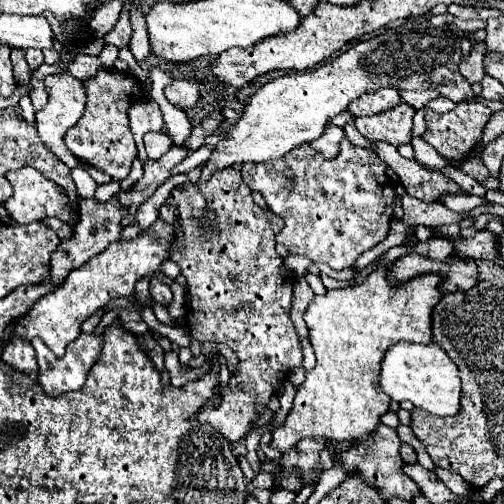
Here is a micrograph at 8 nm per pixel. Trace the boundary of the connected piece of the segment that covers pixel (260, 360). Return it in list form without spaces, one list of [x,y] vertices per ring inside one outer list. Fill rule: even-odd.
[[[233,167],[217,169],[211,179],[203,183],[183,183],[175,187],[163,203],[159,217],[167,223],[175,223],[177,229],[171,259],[181,267],[181,273],[187,279],[191,301],[191,309],[187,313],[187,329],[191,339],[197,343],[225,343],[239,357],[239,373],[231,375],[229,385],[223,387],[219,407],[211,407],[211,403],[207,403],[197,415],[199,423],[213,425],[223,433],[229,445],[233,445],[253,429],[259,413],[267,407],[269,397],[279,389],[281,381],[287,379],[287,373],[303,363],[301,339],[289,317],[295,273],[285,267],[283,257],[279,257],[275,251],[273,227],[283,227],[283,221],[273,211],[263,211],[253,203],[249,185]]]

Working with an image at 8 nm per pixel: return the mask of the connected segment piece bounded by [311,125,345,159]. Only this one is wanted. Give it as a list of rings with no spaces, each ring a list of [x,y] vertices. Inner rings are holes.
[[[327,125],[323,137],[315,139],[315,141],[311,143],[311,147],[317,149],[325,159],[333,159],[333,157],[337,157],[337,153],[339,153],[339,143],[341,143],[343,137],[345,137],[345,133],[343,133],[341,127]]]

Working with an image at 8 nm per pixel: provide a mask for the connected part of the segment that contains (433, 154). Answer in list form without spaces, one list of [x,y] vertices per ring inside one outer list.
[[[415,137],[411,145],[413,145],[413,149],[415,149],[415,159],[417,159],[417,161],[421,161],[421,163],[425,163],[425,165],[429,165],[429,167],[435,167],[435,169],[441,169],[441,167],[447,165],[447,159],[441,157],[425,139]]]

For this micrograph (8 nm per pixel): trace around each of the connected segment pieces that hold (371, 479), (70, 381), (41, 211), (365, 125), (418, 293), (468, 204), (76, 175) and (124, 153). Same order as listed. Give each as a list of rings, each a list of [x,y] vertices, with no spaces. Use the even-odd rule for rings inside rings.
[[[379,425],[379,429],[375,431],[375,437],[367,437],[367,441],[361,441],[359,447],[351,447],[347,451],[339,453],[339,459],[343,461],[345,469],[349,469],[349,475],[361,475],[367,483],[375,483],[381,497],[399,497],[399,499],[407,499],[413,501],[419,495],[419,489],[415,489],[415,481],[411,481],[407,475],[403,475],[401,471],[401,455],[399,455],[399,437],[397,431],[387,427],[387,425]]]
[[[81,333],[73,343],[67,345],[67,353],[63,357],[55,357],[39,337],[31,339],[35,351],[37,351],[37,363],[39,363],[39,377],[37,381],[43,385],[47,395],[61,395],[65,391],[79,391],[85,385],[85,377],[91,369],[91,365],[97,361],[99,349],[101,349],[101,335],[95,333]]]
[[[23,167],[19,171],[11,171],[5,175],[13,187],[13,195],[3,201],[3,207],[7,209],[9,217],[21,225],[25,223],[33,223],[33,221],[41,221],[45,217],[57,217],[69,225],[75,225],[79,221],[79,215],[71,209],[67,195],[59,189],[59,185],[51,183],[49,179],[45,179],[37,169],[33,167]]]
[[[401,101],[395,109],[369,117],[355,117],[355,125],[363,137],[371,141],[387,141],[393,147],[411,143],[415,109]]]
[[[375,263],[377,267],[367,277],[367,281],[359,285],[351,285],[345,289],[327,291],[325,295],[315,295],[313,303],[309,305],[305,313],[305,323],[311,333],[311,345],[317,357],[315,369],[307,371],[305,383],[297,389],[295,403],[287,415],[287,421],[283,427],[273,431],[273,447],[279,451],[287,451],[295,447],[299,439],[305,437],[323,437],[323,439],[335,439],[335,441],[351,441],[361,439],[369,433],[373,433],[379,425],[381,415],[389,409],[389,397],[379,389],[379,365],[385,355],[385,351],[399,343],[399,341],[411,341],[411,343],[431,343],[431,313],[433,307],[439,303],[441,291],[439,285],[445,281],[443,275],[427,273],[417,275],[411,281],[389,285],[387,283],[387,265]]]
[[[449,195],[449,197],[443,199],[443,205],[445,205],[447,209],[451,209],[451,211],[457,211],[457,213],[471,211],[471,209],[483,205],[483,203],[487,203],[487,199],[475,197],[475,195],[463,195],[463,197],[459,197],[459,195]]]
[[[80,167],[71,169],[71,177],[81,198],[94,197],[98,184],[92,179],[87,170]]]
[[[103,69],[97,73],[97,77],[93,77],[91,81],[85,81],[85,89],[87,89],[85,115],[79,119],[79,125],[67,131],[65,145],[83,163],[89,163],[99,171],[111,175],[113,179],[121,181],[129,175],[131,163],[137,157],[135,141],[133,141],[129,119],[127,119],[127,107],[135,97],[145,95],[143,87],[135,77],[127,73],[121,73],[115,69]]]

